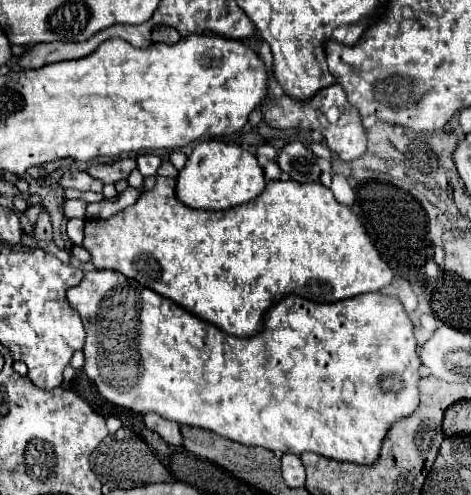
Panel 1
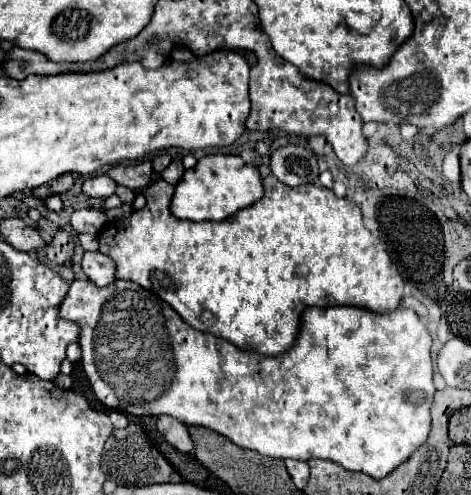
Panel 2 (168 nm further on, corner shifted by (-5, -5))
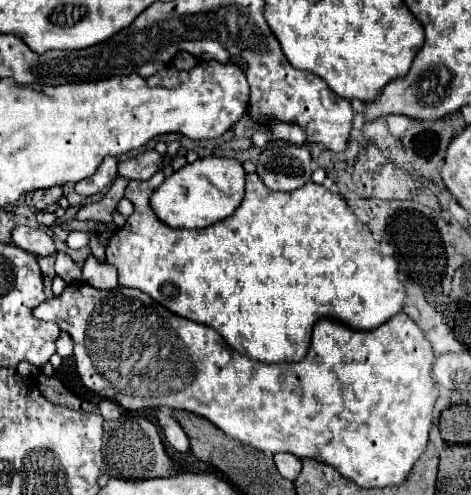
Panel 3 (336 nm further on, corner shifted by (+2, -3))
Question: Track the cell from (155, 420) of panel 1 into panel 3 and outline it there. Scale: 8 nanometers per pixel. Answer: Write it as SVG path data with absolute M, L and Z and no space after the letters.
M158 411L158 425L164 431L166 441L176 449L176 451L186 451L188 449L188 437L184 433L184 429L178 425L178 421L168 413L168 411Z

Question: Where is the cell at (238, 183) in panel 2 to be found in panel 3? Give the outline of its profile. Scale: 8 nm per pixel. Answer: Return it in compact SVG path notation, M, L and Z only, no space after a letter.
M202 157L174 171L152 195L152 209L160 221L180 229L204 229L226 219L244 197L246 171L240 161L228 157Z

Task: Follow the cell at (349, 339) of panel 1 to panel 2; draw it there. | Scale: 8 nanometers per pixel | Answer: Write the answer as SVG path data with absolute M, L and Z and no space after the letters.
M89 279L73 281L71 287L69 287L67 297L59 305L59 315L63 319L67 319L67 321L75 321L81 327L81 335L79 335L79 345L81 345L81 351L83 351L81 363L83 363L83 371L85 371L97 399L103 405L111 407L111 409L119 409L119 411L125 411L125 413L135 415L135 417L171 415L171 417L183 421L185 425L209 427L209 429L229 437L235 445L239 445L243 449L253 449L253 451L263 453L267 457L279 457L279 459L289 457L289 459L301 459L301 461L309 461L311 457L327 459L327 461L343 465L347 471L365 473L365 475L369 475L373 479L383 479L393 469L397 469L401 463L405 463L413 455L413 451L417 451L427 441L427 435L429 435L429 429L431 429L429 409L431 409L433 395L435 395L433 365L431 365L431 335L429 335L427 327L419 321L419 317L417 317L417 313L413 309L399 307L393 313L381 315L381 313L359 309L359 307L327 307L327 309L309 307L303 313L301 333L299 333L293 349L283 353L283 355L275 355L275 357L263 357L259 353L241 351L239 347L235 347L229 341L223 341L221 337L197 331L191 325L187 325L173 311L173 307L169 307L167 303L161 303L159 317L151 317L149 291L135 285L135 283L131 283L131 281L121 281L121 279L111 283L111 287L101 287L101 289L91 285Z

